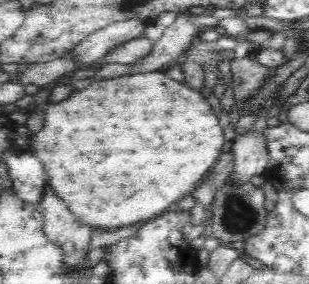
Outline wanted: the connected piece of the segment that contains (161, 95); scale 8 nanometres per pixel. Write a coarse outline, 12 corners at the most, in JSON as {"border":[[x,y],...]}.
{"border":[[166,70],[50,105],[30,150],[81,224],[167,211],[229,147]]}

